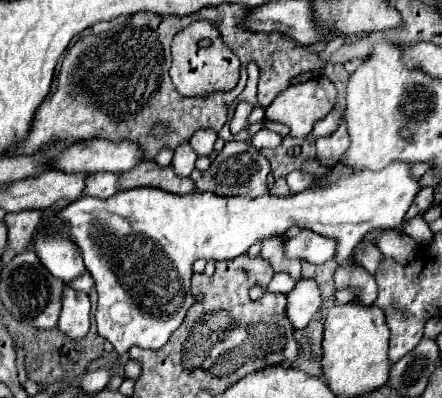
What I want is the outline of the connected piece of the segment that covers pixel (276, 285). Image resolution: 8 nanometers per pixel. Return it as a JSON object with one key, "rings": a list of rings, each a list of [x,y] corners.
{"rings":[[[280,272],[280,274],[274,274],[274,278],[272,278],[272,282],[270,282],[270,286],[267,286],[266,290],[280,292],[280,294],[288,294],[294,288],[294,284],[296,282],[288,274]]]}

